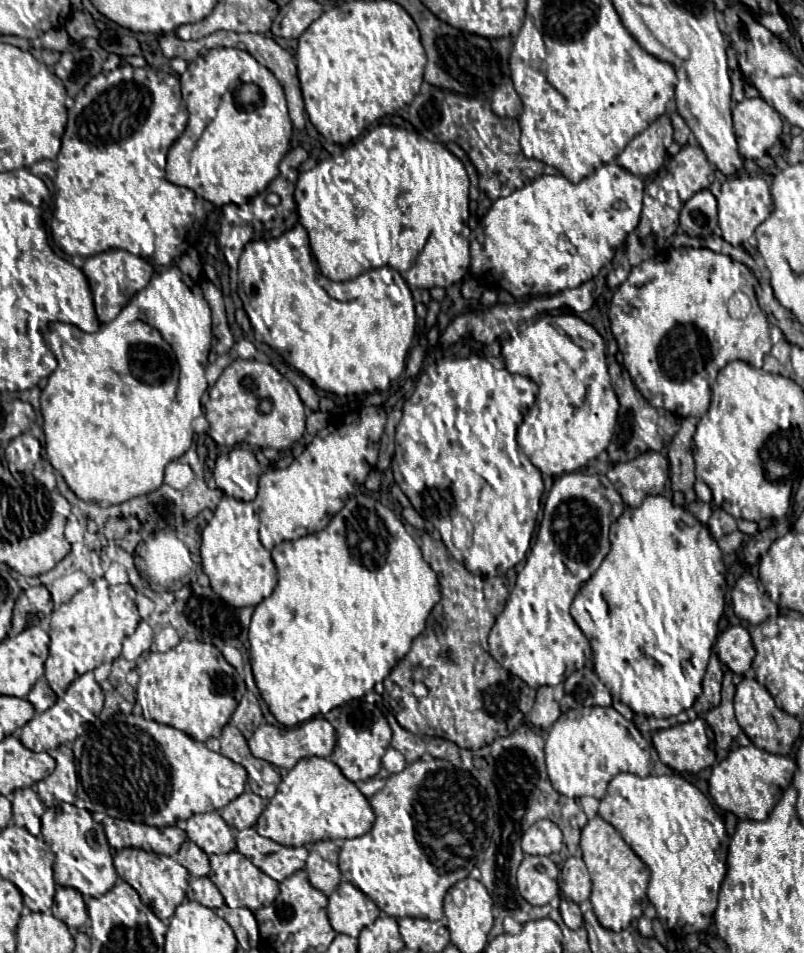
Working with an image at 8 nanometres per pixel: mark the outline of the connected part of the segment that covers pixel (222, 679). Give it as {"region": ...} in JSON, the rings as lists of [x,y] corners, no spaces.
{"region":[[[183,639],[177,647],[169,649],[167,653],[143,653],[137,659],[137,673],[141,677],[137,685],[137,699],[145,715],[157,723],[171,725],[179,731],[185,731],[195,741],[207,741],[211,737],[219,737],[231,713],[235,711],[235,705],[243,697],[241,691],[245,691],[245,683],[239,681],[237,671],[223,659],[221,653],[217,657],[217,649],[205,645],[203,641]]]}

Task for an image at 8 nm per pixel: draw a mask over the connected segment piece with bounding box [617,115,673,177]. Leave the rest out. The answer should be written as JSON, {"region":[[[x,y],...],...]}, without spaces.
{"region":[[[663,115],[627,143],[623,153],[617,157],[617,163],[629,173],[635,173],[637,177],[653,175],[663,165],[667,147],[671,143],[673,143],[671,119],[669,115]]]}

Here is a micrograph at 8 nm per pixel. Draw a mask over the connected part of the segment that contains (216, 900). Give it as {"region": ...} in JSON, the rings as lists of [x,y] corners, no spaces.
{"region":[[[193,877],[189,881],[187,899],[197,901],[197,903],[209,907],[209,909],[219,909],[219,907],[225,905],[223,895],[219,893],[219,889],[215,889],[215,885],[211,883],[209,877]]]}

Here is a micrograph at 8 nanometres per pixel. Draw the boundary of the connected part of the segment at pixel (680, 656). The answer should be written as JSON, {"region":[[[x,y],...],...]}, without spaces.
{"region":[[[647,495],[639,507],[625,507],[625,511],[611,525],[609,541],[611,541],[611,549],[609,549],[607,557],[603,559],[599,569],[591,575],[591,579],[579,589],[579,593],[571,605],[571,617],[581,627],[583,635],[589,639],[591,649],[593,649],[595,673],[599,673],[599,679],[603,681],[603,685],[607,685],[607,689],[611,691],[611,695],[615,699],[629,705],[633,709],[633,713],[655,715],[657,719],[679,715],[681,711],[687,711],[695,703],[695,699],[701,695],[701,681],[703,681],[703,675],[707,669],[711,647],[713,647],[717,631],[719,631],[719,619],[724,613],[725,601],[722,587],[726,587],[726,567],[723,562],[723,553],[719,549],[717,541],[711,537],[711,531],[705,523],[701,523],[697,517],[693,517],[685,507],[673,505],[673,501],[663,495]]]}

